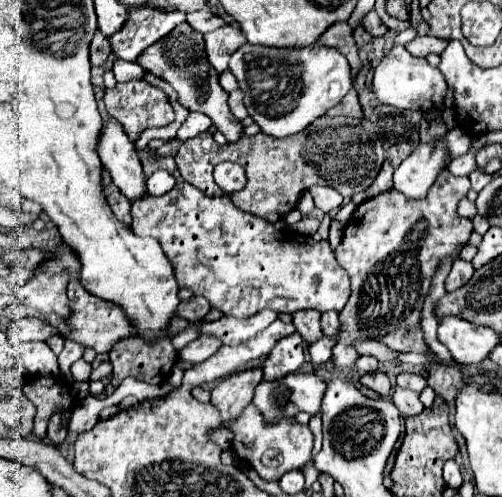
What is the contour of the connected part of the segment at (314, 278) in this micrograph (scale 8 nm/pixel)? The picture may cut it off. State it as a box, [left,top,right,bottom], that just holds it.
[132,183,350,319]

